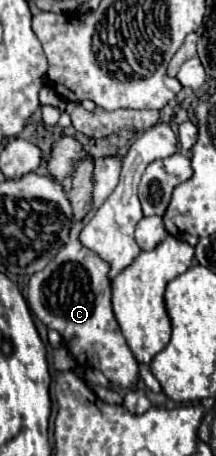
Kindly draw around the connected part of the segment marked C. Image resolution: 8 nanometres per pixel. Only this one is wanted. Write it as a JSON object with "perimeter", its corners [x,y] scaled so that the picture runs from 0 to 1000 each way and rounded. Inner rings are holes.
{"perimeter":[[[491,344],[444,353],[435,375],[435,450],[426,463],[352,485],[324,507],[324,529],[259,555],[259,564],[176,599],[139,607],[130,621],[130,669],[148,686],[222,717],[287,735],[306,761],[352,783],[389,809],[463,809],[491,831],[546,853],[620,853],[639,840],[639,796],[583,757],[565,726],[528,700],[509,669],[509,581],[454,564],[426,546],[361,529],[380,498],[435,476],[444,458],[491,441],[491,432],[546,406],[556,349]]]}

